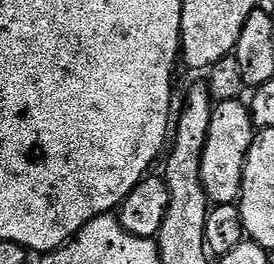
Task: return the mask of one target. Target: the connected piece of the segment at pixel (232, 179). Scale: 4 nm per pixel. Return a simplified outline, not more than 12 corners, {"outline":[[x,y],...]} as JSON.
{"outline":[[244,100],[219,101],[203,147],[210,206],[237,205],[255,130]]}

